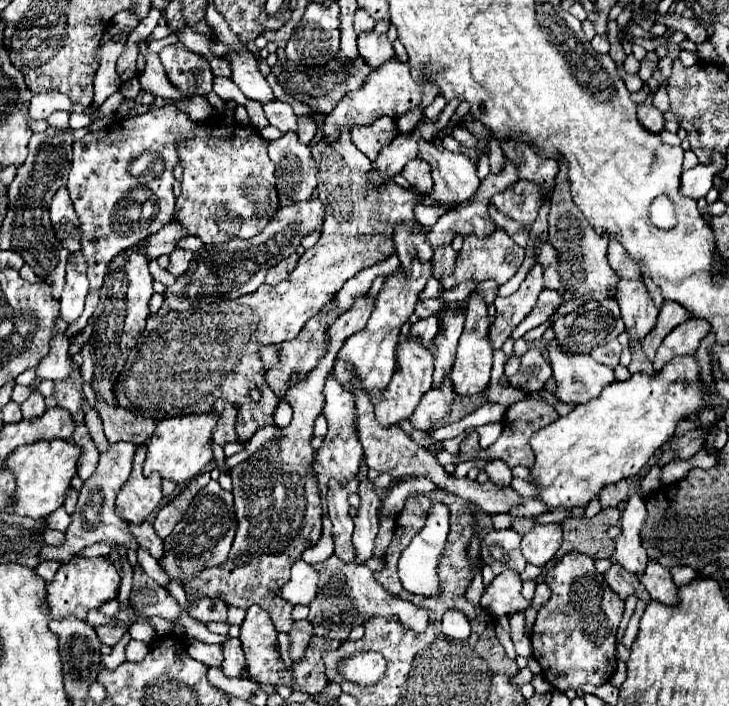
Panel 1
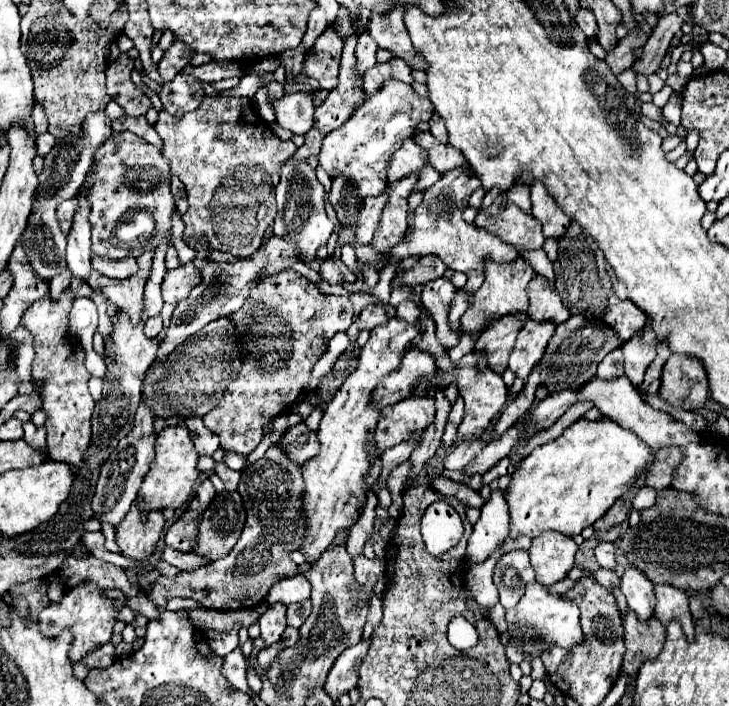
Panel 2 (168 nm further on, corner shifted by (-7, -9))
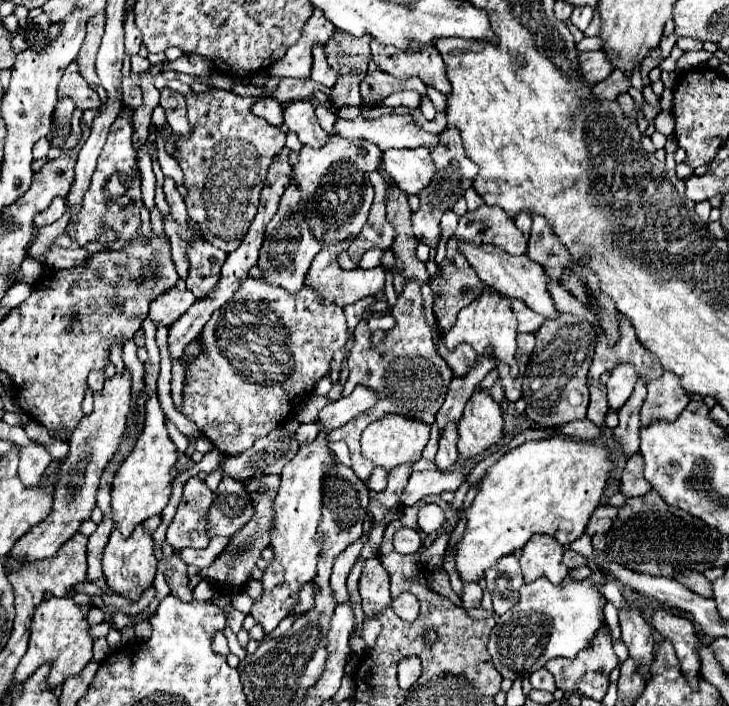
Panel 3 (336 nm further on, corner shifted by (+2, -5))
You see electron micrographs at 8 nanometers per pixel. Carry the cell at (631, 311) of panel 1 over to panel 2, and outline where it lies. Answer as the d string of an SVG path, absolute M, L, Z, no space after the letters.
M650 323L644 327L644 331L640 335L632 337L630 343L622 345L626 377L630 379L630 383L634 383L634 387L642 385L648 365L656 357L656 345L658 345L658 339L656 339L656 333L652 331Z

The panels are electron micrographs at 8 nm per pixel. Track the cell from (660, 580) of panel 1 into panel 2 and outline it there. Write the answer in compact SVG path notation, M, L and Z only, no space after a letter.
M656 585L656 617L664 623L664 627L670 621L678 621L682 625L682 631L686 635L686 641L694 639L694 621L688 607L688 595L684 591L678 591L670 585Z

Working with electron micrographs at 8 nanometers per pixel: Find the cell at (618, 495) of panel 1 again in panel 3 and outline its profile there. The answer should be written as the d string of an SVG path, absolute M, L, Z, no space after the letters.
M593 517L589 523L587 523L587 527L585 527L585 533L587 535L595 535L595 533L607 533L609 529L611 529L611 525L613 525L613 519L597 519L597 517Z

